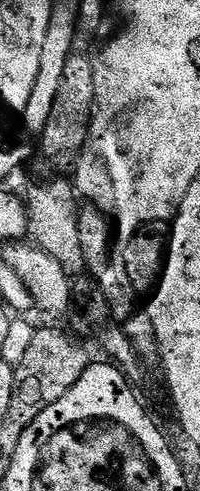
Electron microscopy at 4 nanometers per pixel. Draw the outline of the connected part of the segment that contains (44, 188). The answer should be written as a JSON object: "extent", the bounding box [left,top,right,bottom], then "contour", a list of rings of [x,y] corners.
{"extent":[24,175,87,275],"contour":[[[58,175],[55,181],[42,181],[24,193],[26,211],[30,214],[29,236],[36,239],[38,248],[43,249],[64,271],[71,275],[82,275],[87,272],[84,263],[84,250],[80,244],[80,194],[73,180]]]}

